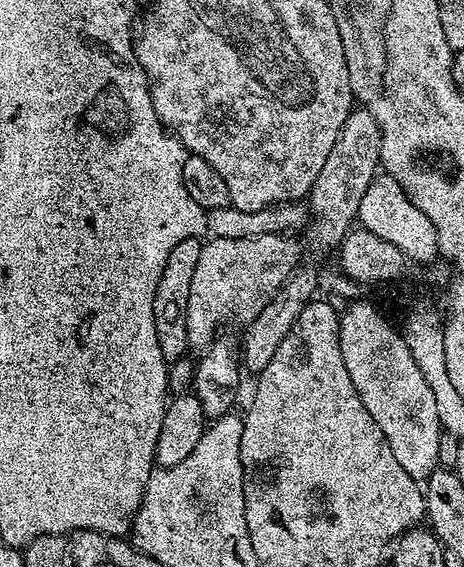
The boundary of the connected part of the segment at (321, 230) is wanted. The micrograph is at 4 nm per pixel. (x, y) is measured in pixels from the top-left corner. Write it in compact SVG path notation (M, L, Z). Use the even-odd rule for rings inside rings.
M365 109L351 110L341 129L337 145L333 145L333 153L329 153L321 173L317 173L317 181L313 181L309 196L309 218L305 224L306 250L308 247L319 255L325 254L326 251L334 252L343 238L353 230L359 218L361 197L365 197L365 189L369 189L380 170L380 153L381 129L377 129L373 113Z

